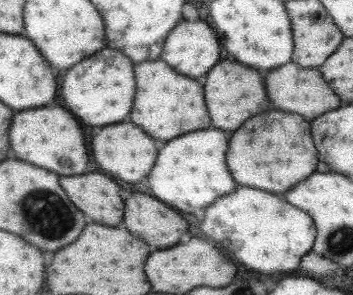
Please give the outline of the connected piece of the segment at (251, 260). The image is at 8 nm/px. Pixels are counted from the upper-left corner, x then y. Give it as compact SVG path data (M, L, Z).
M235 187L235 191L211 203L199 229L205 237L223 245L233 259L259 273L295 271L301 257L311 251L315 237L315 227L307 213L271 193L251 187Z

